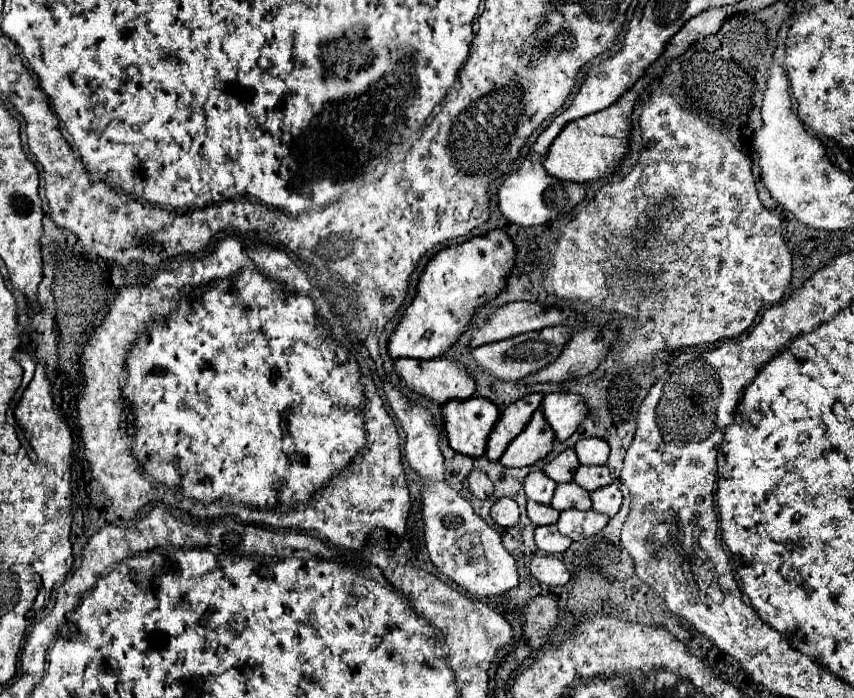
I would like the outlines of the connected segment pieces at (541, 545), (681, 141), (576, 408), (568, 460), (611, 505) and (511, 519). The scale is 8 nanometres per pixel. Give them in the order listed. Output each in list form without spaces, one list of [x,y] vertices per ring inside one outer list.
[[[546,525],[546,527],[536,527],[536,545],[538,549],[546,551],[546,553],[564,553],[570,547],[570,539],[560,535],[560,531],[556,529],[556,525]]]
[[[654,93],[650,101],[646,103],[642,115],[640,115],[640,129],[642,129],[642,153],[638,163],[632,167],[630,175],[624,179],[614,177],[604,187],[596,191],[594,201],[586,205],[584,211],[580,211],[570,223],[566,223],[560,229],[558,245],[552,251],[550,263],[544,269],[546,281],[542,283],[544,291],[548,295],[558,295],[560,299],[572,299],[572,301],[590,301],[594,307],[602,311],[616,311],[624,313],[628,317],[636,319],[636,337],[626,343],[626,349],[622,353],[624,363],[652,363],[652,357],[662,349],[680,349],[680,347],[696,347],[696,345],[710,345],[718,339],[732,339],[738,337],[742,331],[746,331],[752,323],[762,305],[778,303],[790,283],[792,277],[792,255],[782,239],[782,227],[780,217],[766,211],[764,205],[758,199],[758,191],[754,185],[754,177],[750,171],[750,161],[746,155],[742,155],[728,137],[724,137],[720,131],[712,129],[704,121],[700,121],[696,115],[688,113],[680,107],[680,103],[668,95],[668,93]]]
[[[550,393],[542,403],[544,417],[556,433],[558,441],[566,441],[578,425],[586,419],[588,407],[580,395],[574,393]]]
[[[566,449],[544,467],[544,473],[550,479],[554,479],[556,483],[568,483],[568,481],[572,481],[572,475],[576,473],[578,467],[580,467],[580,461],[576,457],[576,451]]]
[[[610,483],[608,487],[600,487],[600,491],[592,491],[590,497],[592,497],[592,509],[608,517],[614,517],[622,505],[622,493],[616,483]]]
[[[502,497],[498,499],[492,509],[490,509],[490,517],[502,525],[502,527],[512,527],[518,523],[518,517],[520,517],[520,511],[518,511],[518,503],[508,499],[508,497]]]

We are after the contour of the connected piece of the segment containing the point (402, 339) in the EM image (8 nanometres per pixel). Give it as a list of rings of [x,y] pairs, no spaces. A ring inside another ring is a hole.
[[[502,229],[490,231],[490,237],[482,235],[464,241],[462,245],[446,247],[438,255],[434,255],[420,277],[418,293],[412,305],[406,309],[398,329],[390,337],[390,357],[442,357],[468,329],[476,307],[486,305],[506,289],[506,281],[514,267],[514,261],[516,247],[508,233]]]

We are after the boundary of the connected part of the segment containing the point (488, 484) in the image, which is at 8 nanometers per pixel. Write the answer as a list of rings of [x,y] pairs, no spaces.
[[[472,469],[468,475],[468,483],[470,483],[470,491],[474,493],[474,497],[478,497],[478,499],[490,499],[492,497],[492,491],[494,491],[492,481],[482,471]]]

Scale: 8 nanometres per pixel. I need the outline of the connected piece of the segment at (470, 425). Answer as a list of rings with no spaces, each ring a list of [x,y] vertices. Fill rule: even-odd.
[[[470,397],[470,399],[454,399],[448,401],[444,405],[444,425],[448,431],[448,441],[450,447],[456,453],[464,453],[470,457],[482,457],[486,451],[486,441],[490,431],[494,429],[494,423],[498,421],[498,407],[494,403],[488,403],[488,399],[480,399],[480,397]]]

